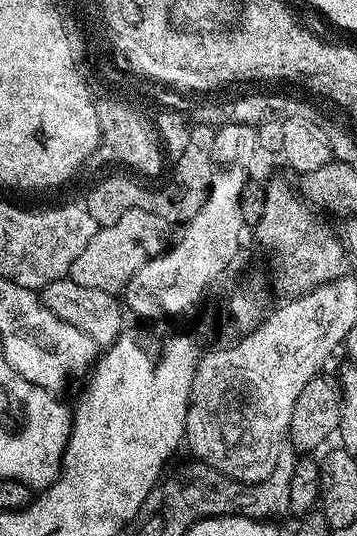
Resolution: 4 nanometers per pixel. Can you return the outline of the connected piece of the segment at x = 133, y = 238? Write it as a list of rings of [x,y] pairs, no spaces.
[[[133,210],[125,212],[115,224],[97,229],[95,236],[87,240],[87,248],[75,256],[75,264],[71,264],[68,277],[75,284],[83,284],[83,288],[99,288],[103,292],[116,295],[124,291],[125,286],[155,256],[164,254],[175,238],[172,225],[151,212]]]

